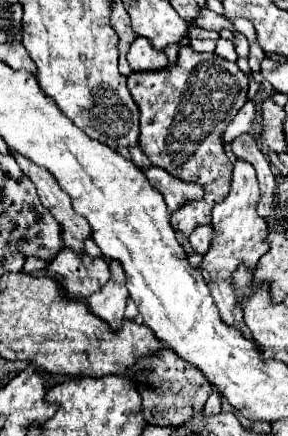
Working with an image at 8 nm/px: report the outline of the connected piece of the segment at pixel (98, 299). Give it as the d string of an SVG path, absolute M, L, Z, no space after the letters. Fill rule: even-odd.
M110 261L110 273L112 273L110 281L98 293L92 293L86 299L86 305L98 319L102 319L114 331L118 331L124 321L124 307L128 299L126 285L124 285L126 275L120 269L118 261Z

